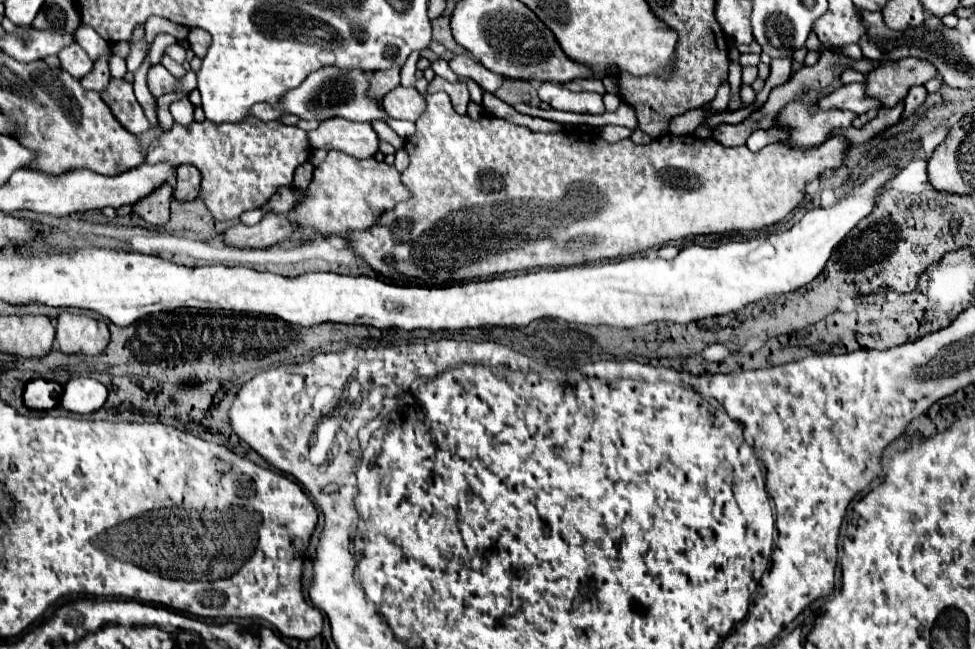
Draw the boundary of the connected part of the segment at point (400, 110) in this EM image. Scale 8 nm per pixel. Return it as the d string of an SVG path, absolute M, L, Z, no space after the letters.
M394 88L382 100L382 108L388 116L398 120L416 120L426 108L424 96L416 88Z

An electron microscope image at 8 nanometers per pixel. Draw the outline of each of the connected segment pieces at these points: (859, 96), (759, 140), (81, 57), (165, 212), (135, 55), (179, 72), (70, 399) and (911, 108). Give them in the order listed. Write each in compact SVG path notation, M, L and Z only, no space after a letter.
M846 84L820 98L820 108L842 108L854 114L864 114L880 104L864 94L864 84Z
M770 128L770 130L756 130L752 132L752 136L748 138L746 146L752 150L752 152L758 152L760 148L768 146L768 144L774 144L774 142L780 142L780 140L788 140L788 134L778 130L778 128Z
M70 44L70 46L66 46L60 54L58 54L58 58L60 58L60 66L72 76L72 78L76 78L76 80L80 80L80 78L84 78L90 70L92 70L92 60L88 58L88 54L80 48L80 44Z
M170 184L160 186L140 202L132 206L132 214L140 216L152 226L164 226L170 218L170 198L172 198L172 188Z
M140 40L140 42L136 42L136 44L132 42L132 52L130 52L130 56L126 58L128 70L130 70L130 72L136 72L136 68L142 64L144 56L146 56L146 42L144 42L144 40Z
M164 56L160 64L162 64L162 66L164 66L164 68L166 68L166 70L168 70L168 72L170 72L172 76L176 76L178 80L180 80L180 78L182 78L182 76L186 74L186 70L182 68L182 64L178 64L178 62L174 62L174 60L172 60L172 58L168 58L168 56Z
M72 378L64 386L60 406L72 414L92 414L106 402L108 390L94 378Z
M914 86L914 88L910 88L910 92L908 92L908 96L904 98L904 112L902 112L902 118L900 120L906 120L906 118L910 118L920 106L922 106L922 102L926 100L926 88L924 86Z

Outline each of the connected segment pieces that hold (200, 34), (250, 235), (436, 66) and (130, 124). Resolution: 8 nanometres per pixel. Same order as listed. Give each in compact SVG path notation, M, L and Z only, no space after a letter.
M192 28L190 30L190 36L188 36L188 42L190 42L190 48L194 50L194 54L198 58L204 58L206 52L208 52L208 46L210 46L210 36L208 32L200 30L200 28Z
M266 212L256 226L236 224L224 230L224 244L232 248L270 248L286 240L294 232L294 224L284 214Z
M438 58L436 62L432 62L432 70L434 70L438 76L446 78L448 82L456 82L456 80L458 80L458 76L450 70L450 66L448 66L448 62L446 62L444 58Z
M112 78L108 88L100 96L110 106L112 114L118 118L118 122L124 128L128 128L132 134L140 134L150 128L150 122L134 96L132 84L128 84L126 80Z

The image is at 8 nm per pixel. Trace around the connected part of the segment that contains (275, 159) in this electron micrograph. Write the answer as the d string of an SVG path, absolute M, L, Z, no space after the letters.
M246 116L242 122L232 122L232 124L230 122L212 124L210 120L204 120L204 122L192 122L190 126L180 126L174 122L170 130L162 132L162 136L150 144L146 162L156 164L158 160L170 160L170 164L174 166L194 164L202 176L199 197L204 200L204 204L208 206L208 210L216 220L232 220L246 210L262 208L280 186L290 186L296 166L304 164L308 156L310 156L308 136L298 126L284 126L278 120L262 122L254 116Z

